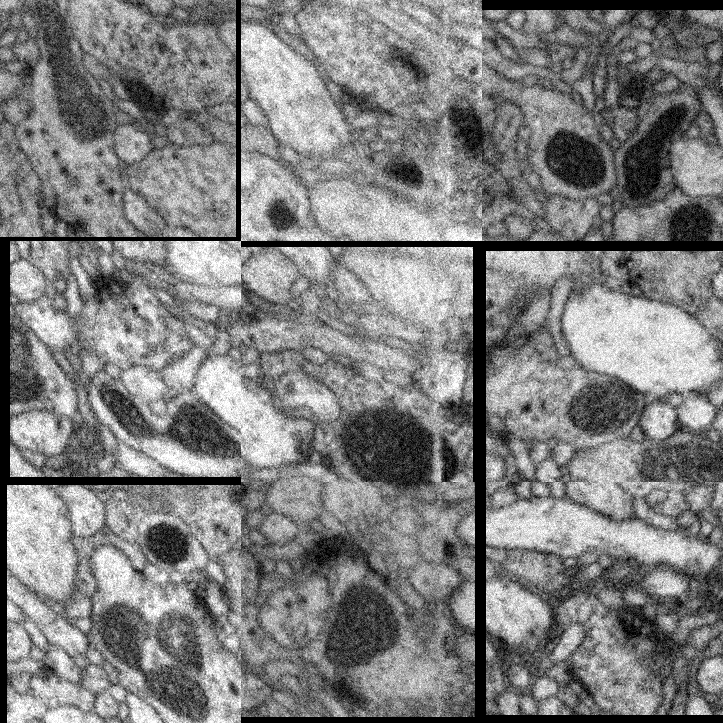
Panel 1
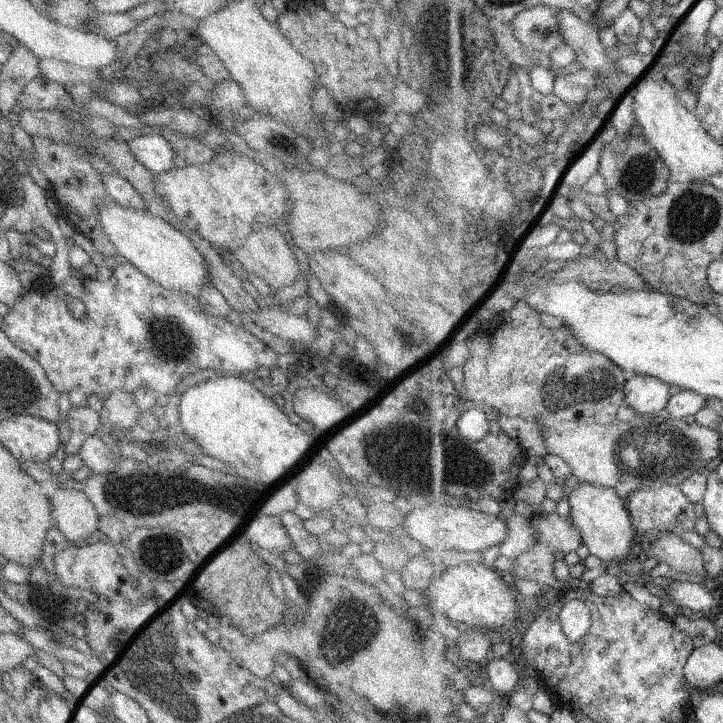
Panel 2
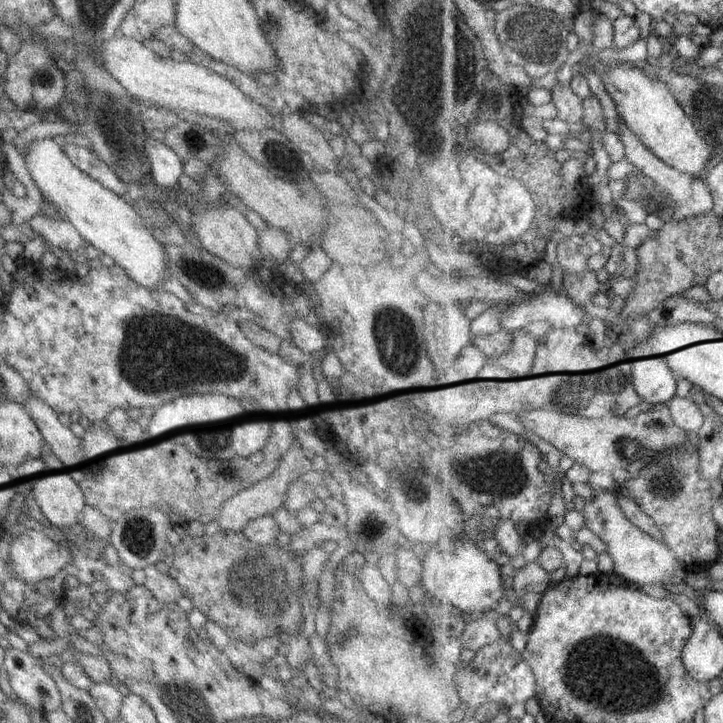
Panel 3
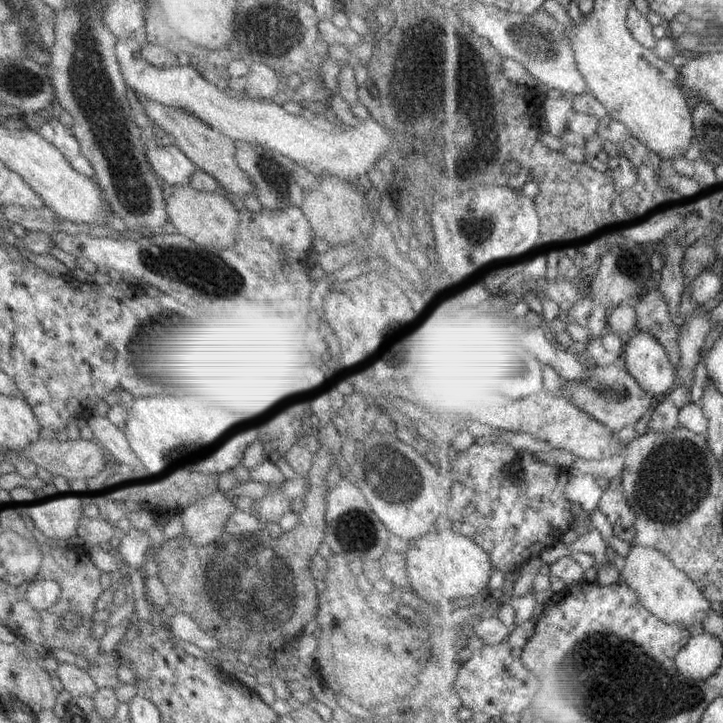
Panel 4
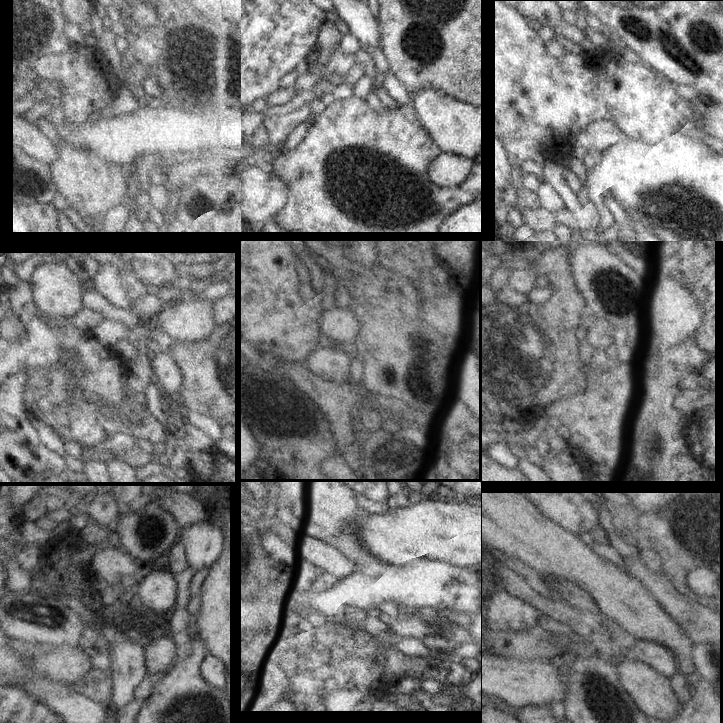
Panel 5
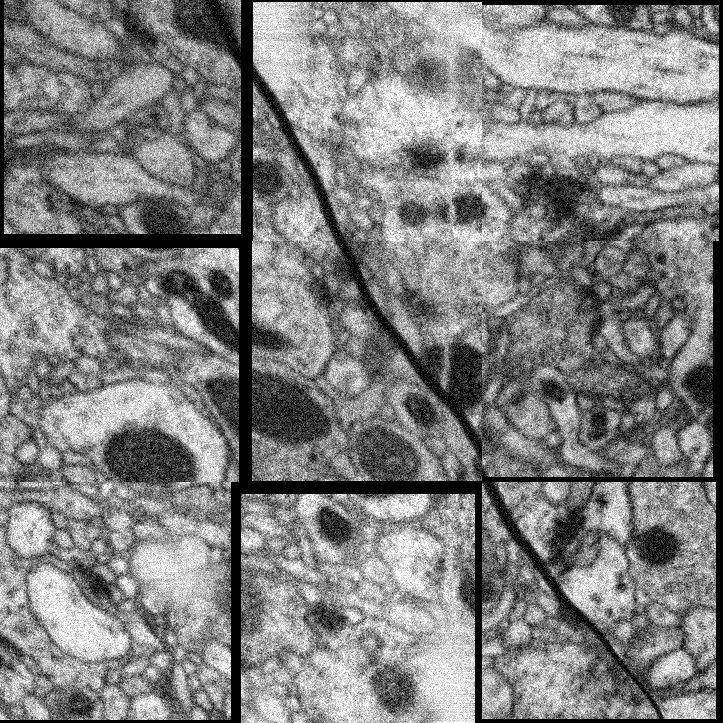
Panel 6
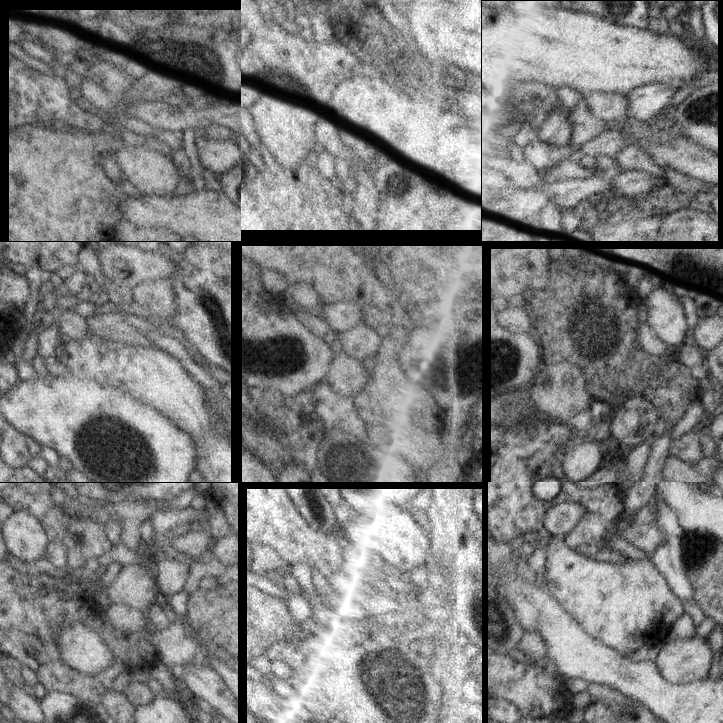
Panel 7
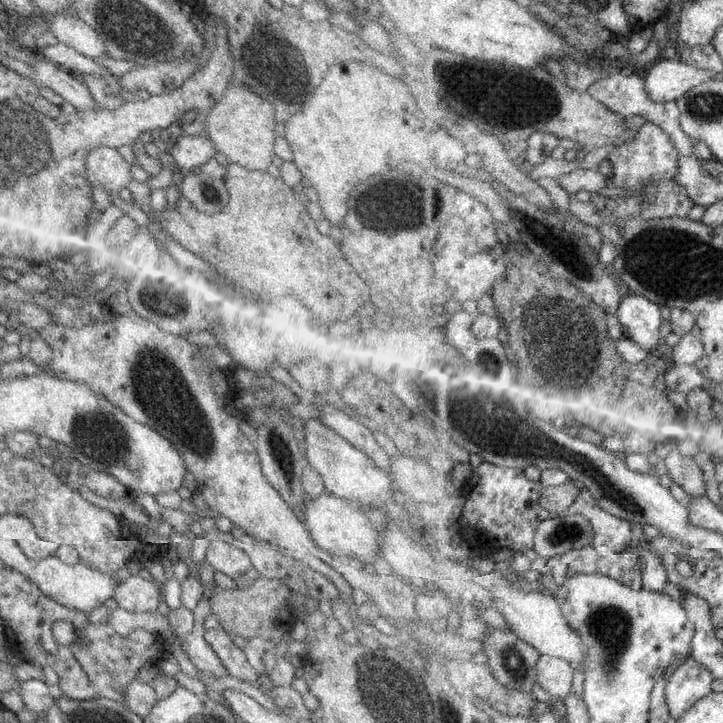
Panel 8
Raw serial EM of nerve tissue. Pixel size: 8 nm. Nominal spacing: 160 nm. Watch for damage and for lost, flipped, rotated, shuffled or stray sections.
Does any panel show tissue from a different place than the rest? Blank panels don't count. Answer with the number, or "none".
none

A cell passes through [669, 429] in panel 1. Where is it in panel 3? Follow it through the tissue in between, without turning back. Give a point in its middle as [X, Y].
[653, 377]

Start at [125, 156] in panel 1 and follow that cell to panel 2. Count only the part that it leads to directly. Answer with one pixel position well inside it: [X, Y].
[153, 152]

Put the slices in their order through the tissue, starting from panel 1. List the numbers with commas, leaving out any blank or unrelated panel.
1, 2, 3, 4, 5, 6, 7, 8

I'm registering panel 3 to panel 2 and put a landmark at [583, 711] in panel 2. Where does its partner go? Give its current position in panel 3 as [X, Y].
[586, 709]

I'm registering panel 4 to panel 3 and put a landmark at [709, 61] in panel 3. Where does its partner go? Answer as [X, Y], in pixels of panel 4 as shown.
[712, 63]

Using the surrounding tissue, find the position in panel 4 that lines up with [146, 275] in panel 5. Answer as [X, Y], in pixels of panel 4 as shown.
[132, 495]

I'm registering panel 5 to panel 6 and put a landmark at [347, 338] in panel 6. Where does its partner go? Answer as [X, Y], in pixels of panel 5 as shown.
[343, 340]

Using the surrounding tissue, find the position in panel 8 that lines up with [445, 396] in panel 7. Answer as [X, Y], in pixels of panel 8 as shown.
[435, 408]

